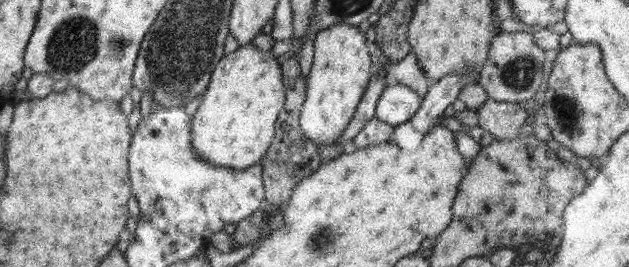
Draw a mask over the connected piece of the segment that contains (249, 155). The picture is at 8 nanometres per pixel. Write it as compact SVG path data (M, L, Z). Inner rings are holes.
M252 43L240 45L236 51L229 54L225 54L214 67L211 79L209 80L208 88L203 94L202 103L198 106L196 113L192 117L191 122L191 135L192 135L192 146L194 147L195 153L206 162L219 167L230 167L231 169L246 170L249 166L257 165L261 162L262 158L266 154L266 151L270 148L271 142L273 141L277 118L282 110L285 103L285 88L284 81L282 80L281 65L272 55L271 51L259 49Z

